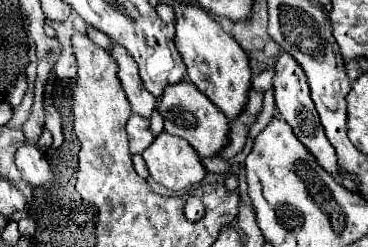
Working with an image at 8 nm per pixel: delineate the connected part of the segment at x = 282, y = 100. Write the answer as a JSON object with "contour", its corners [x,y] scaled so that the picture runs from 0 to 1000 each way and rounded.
{"contour":[[[766,211],[755,251],[750,251],[750,283],[745,283],[745,397],[750,397],[750,437],[766,470],[766,486],[777,486],[799,543],[810,551],[810,567],[821,583],[837,591],[837,607],[848,607],[848,623],[859,632],[864,664],[891,688],[897,704],[913,704],[924,696],[918,664],[913,664],[913,615],[902,599],[902,583],[891,575],[891,559],[880,551],[880,526],[864,518],[870,510],[870,478],[864,478],[864,453],[853,437],[853,413],[842,397],[842,348],[837,348],[837,316],[821,283],[821,267],[783,219],[783,211]]]}

